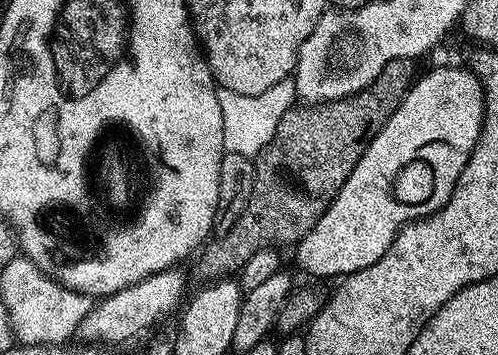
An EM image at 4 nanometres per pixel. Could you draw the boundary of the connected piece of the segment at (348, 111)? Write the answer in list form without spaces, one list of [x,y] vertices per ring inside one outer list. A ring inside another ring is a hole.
[[[414,58],[391,59],[387,67],[373,80],[368,90],[356,97],[350,97],[344,101],[330,101],[312,107],[294,107],[283,115],[271,143],[262,153],[255,158],[256,173],[254,175],[254,190],[251,191],[250,201],[246,209],[238,217],[238,221],[227,231],[214,236],[200,250],[201,269],[206,273],[206,278],[223,279],[228,275],[240,274],[241,268],[255,255],[255,251],[263,251],[281,245],[296,246],[297,242],[304,239],[307,231],[319,223],[323,211],[331,207],[335,195],[339,195],[339,187],[347,183],[347,175],[355,171],[355,163],[363,159],[363,151],[379,135],[379,131],[391,119],[391,115],[399,107],[399,103],[405,98],[405,92],[415,80],[413,74]]]

